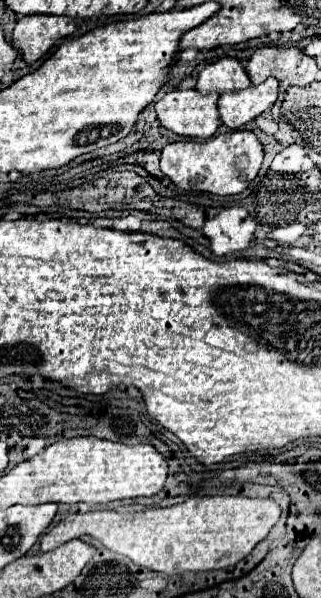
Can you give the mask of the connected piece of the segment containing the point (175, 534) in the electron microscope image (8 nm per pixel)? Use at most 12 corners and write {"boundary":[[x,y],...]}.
{"boundary":[[189,496],[77,512],[41,552],[89,534],[165,574],[243,560],[277,524],[271,498]]}

